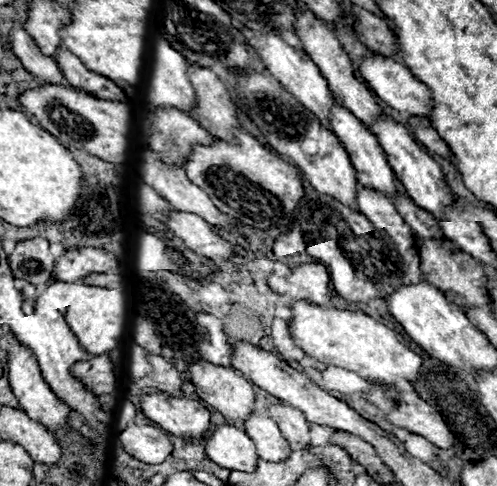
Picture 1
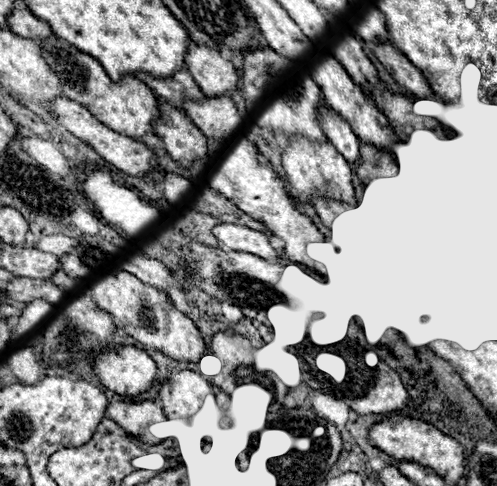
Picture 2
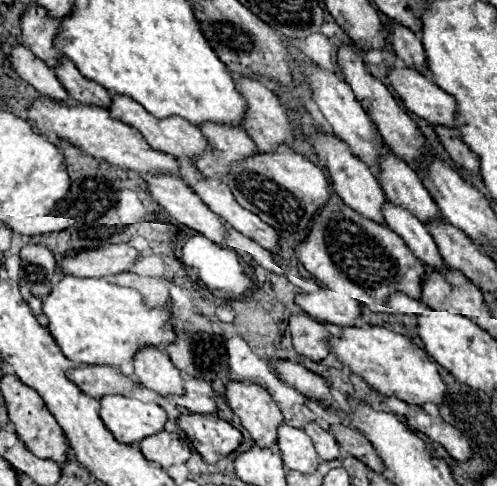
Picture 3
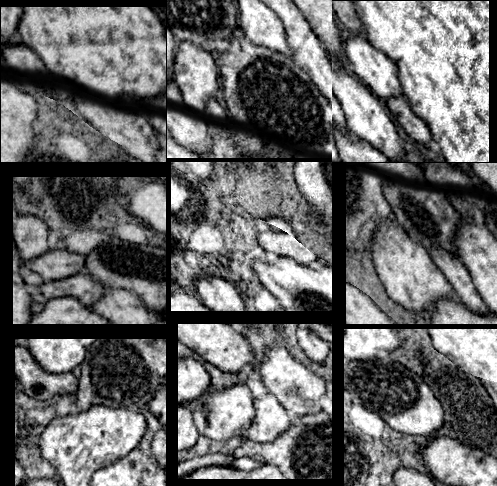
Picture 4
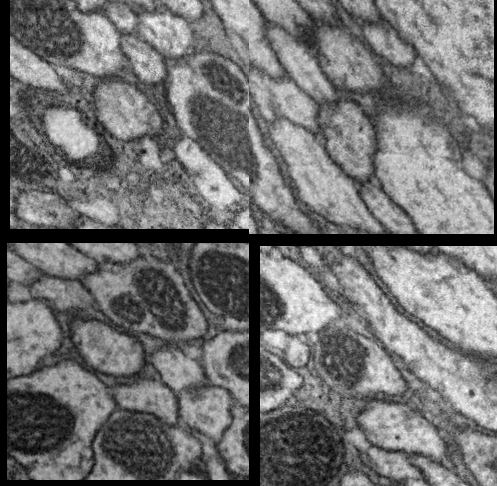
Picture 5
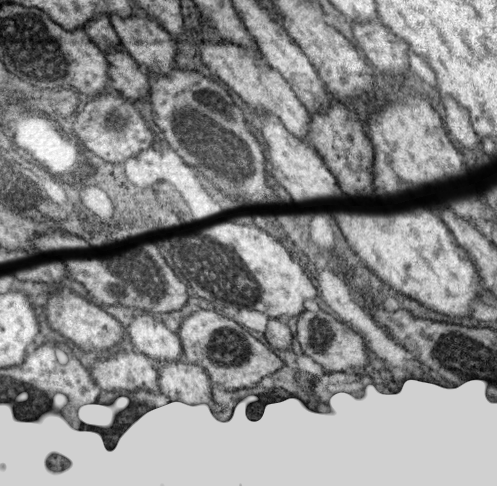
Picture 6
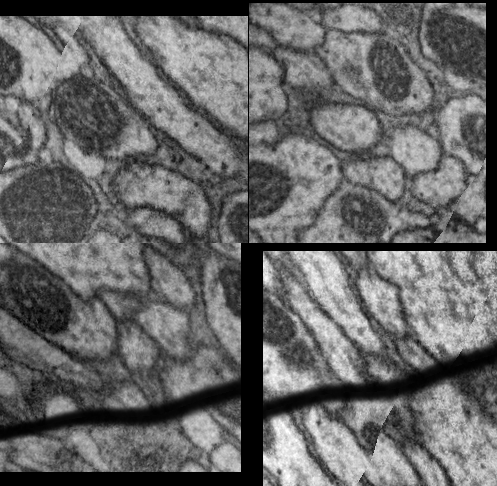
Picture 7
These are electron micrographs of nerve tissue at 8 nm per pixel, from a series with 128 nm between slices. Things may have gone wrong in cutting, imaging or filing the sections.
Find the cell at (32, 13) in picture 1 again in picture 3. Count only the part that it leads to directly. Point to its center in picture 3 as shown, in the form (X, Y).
(40, 31)

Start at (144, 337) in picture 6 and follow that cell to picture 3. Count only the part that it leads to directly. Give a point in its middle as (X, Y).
(260, 467)

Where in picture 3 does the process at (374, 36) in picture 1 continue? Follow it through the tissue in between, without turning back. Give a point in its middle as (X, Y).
(410, 49)

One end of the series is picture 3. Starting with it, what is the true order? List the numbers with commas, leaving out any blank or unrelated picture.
3, 1, 4, 2, 7, 5, 6

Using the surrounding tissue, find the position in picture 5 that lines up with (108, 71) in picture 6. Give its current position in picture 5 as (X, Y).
(112, 39)

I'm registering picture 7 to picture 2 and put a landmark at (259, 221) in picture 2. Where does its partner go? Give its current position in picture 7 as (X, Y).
(272, 472)

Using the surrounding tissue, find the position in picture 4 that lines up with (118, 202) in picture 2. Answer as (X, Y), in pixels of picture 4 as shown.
(129, 184)

